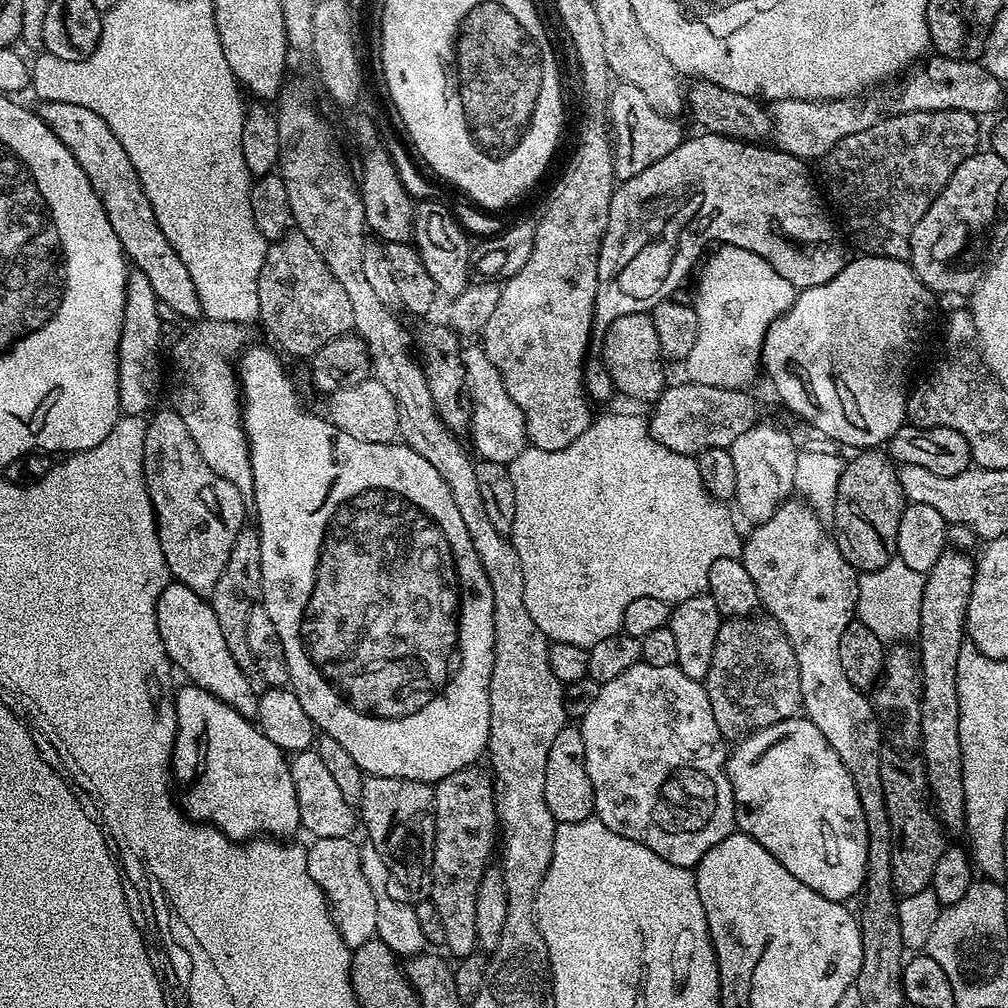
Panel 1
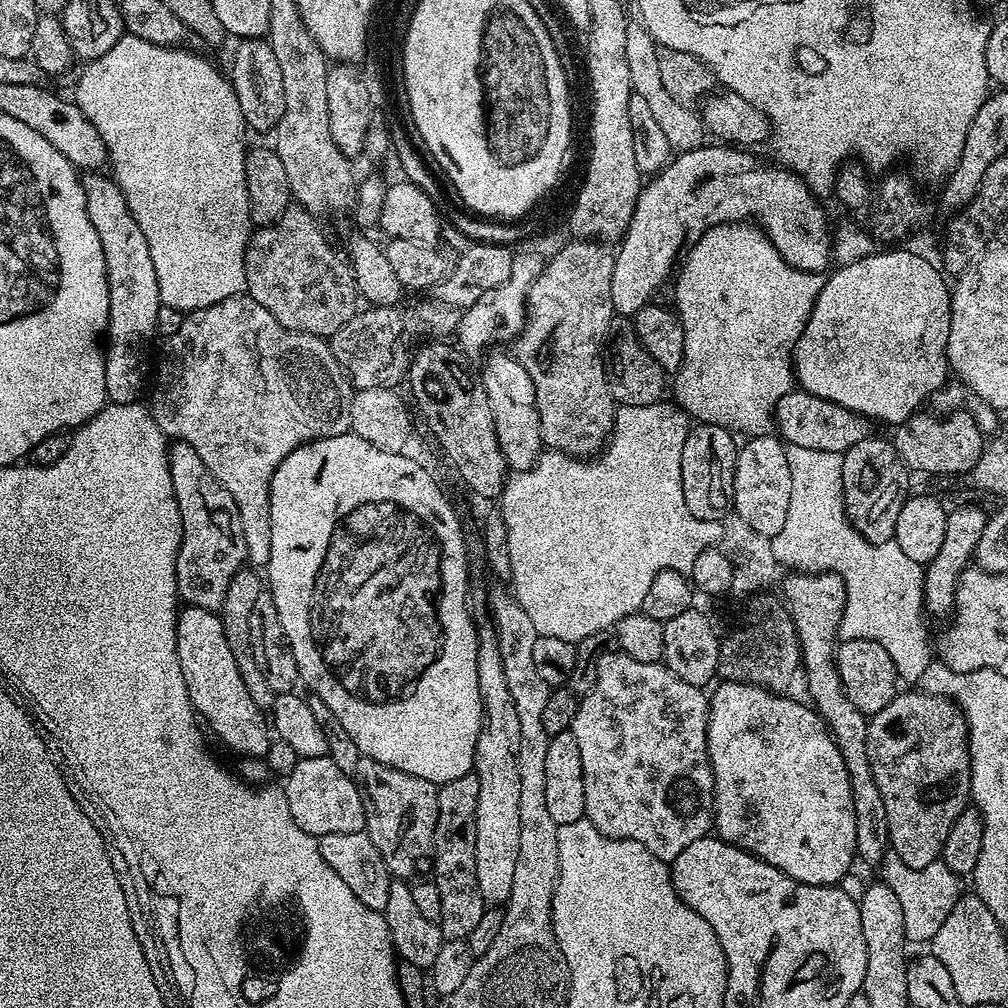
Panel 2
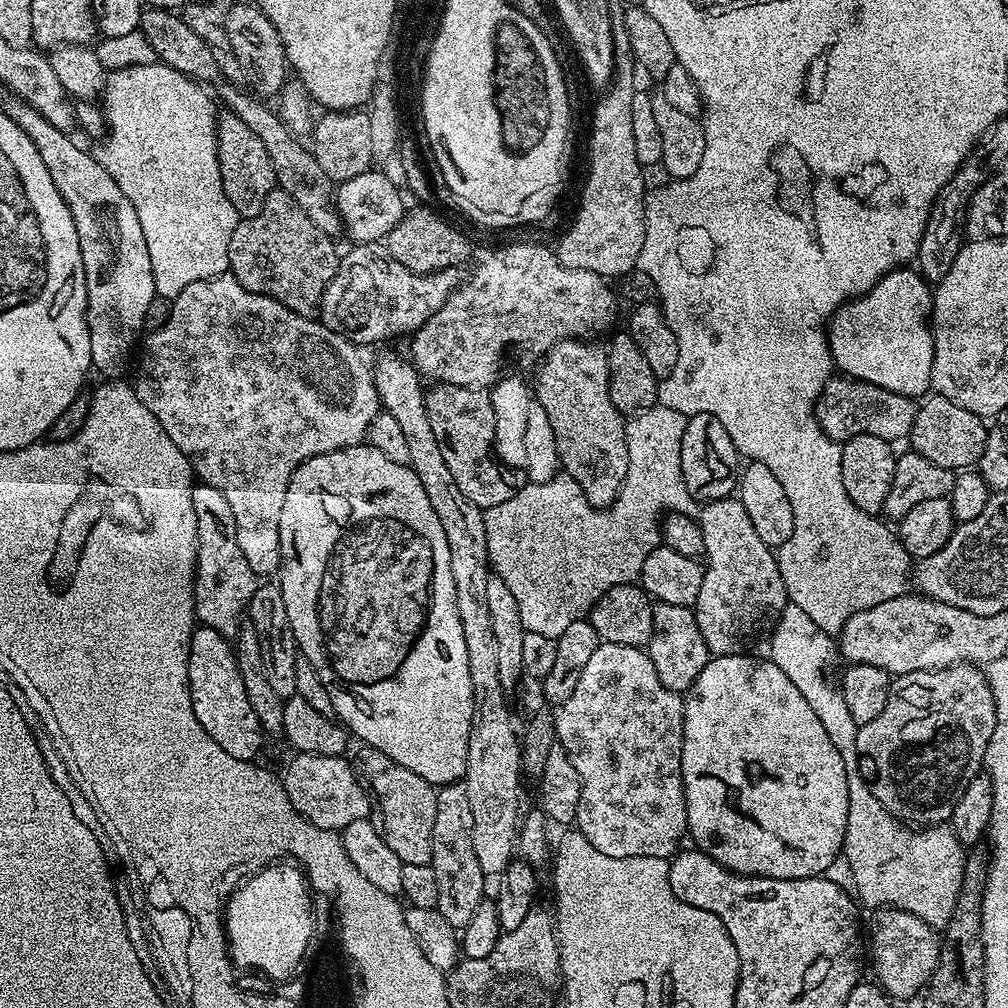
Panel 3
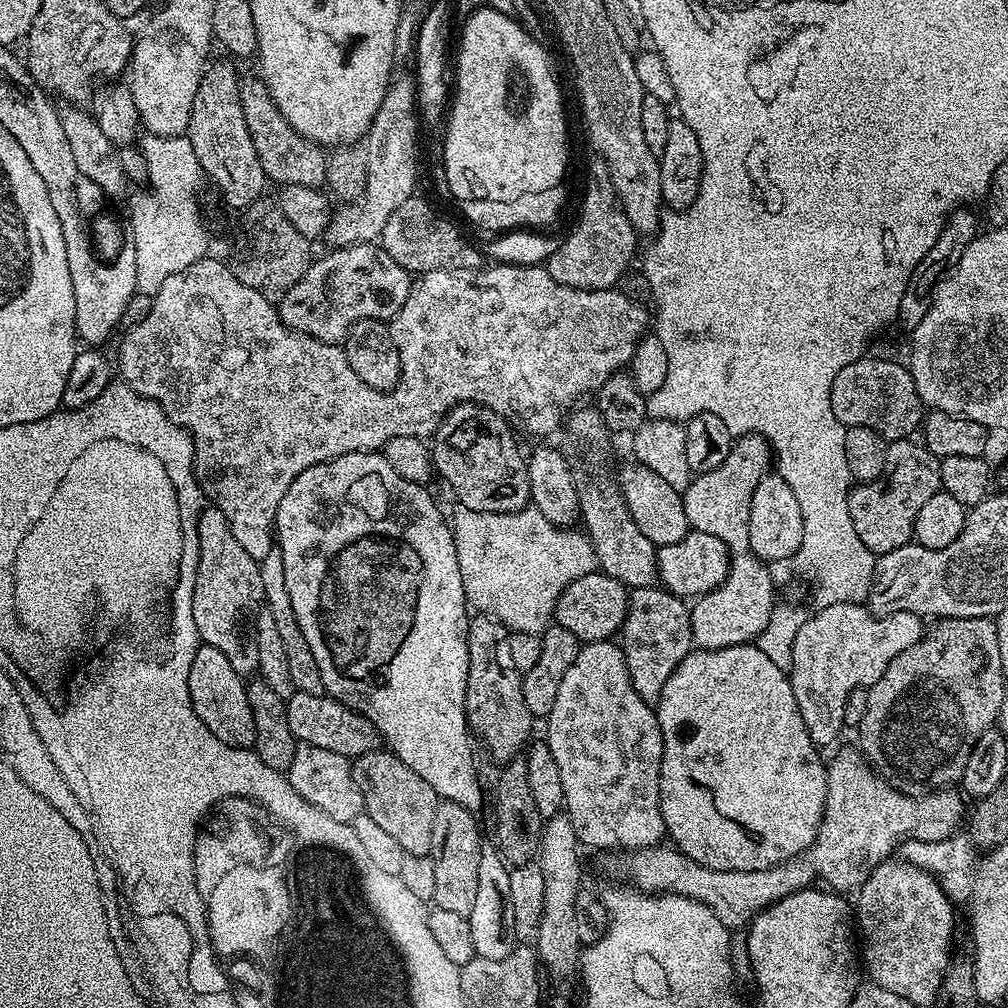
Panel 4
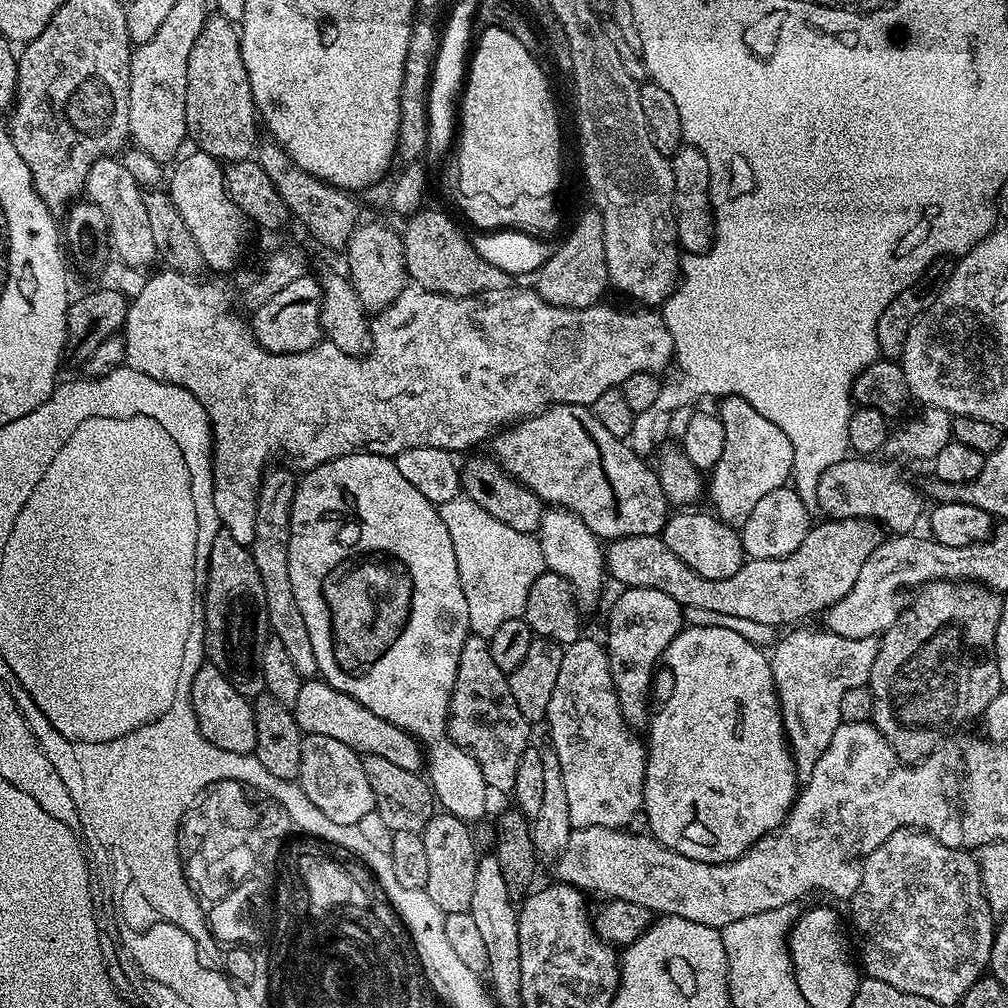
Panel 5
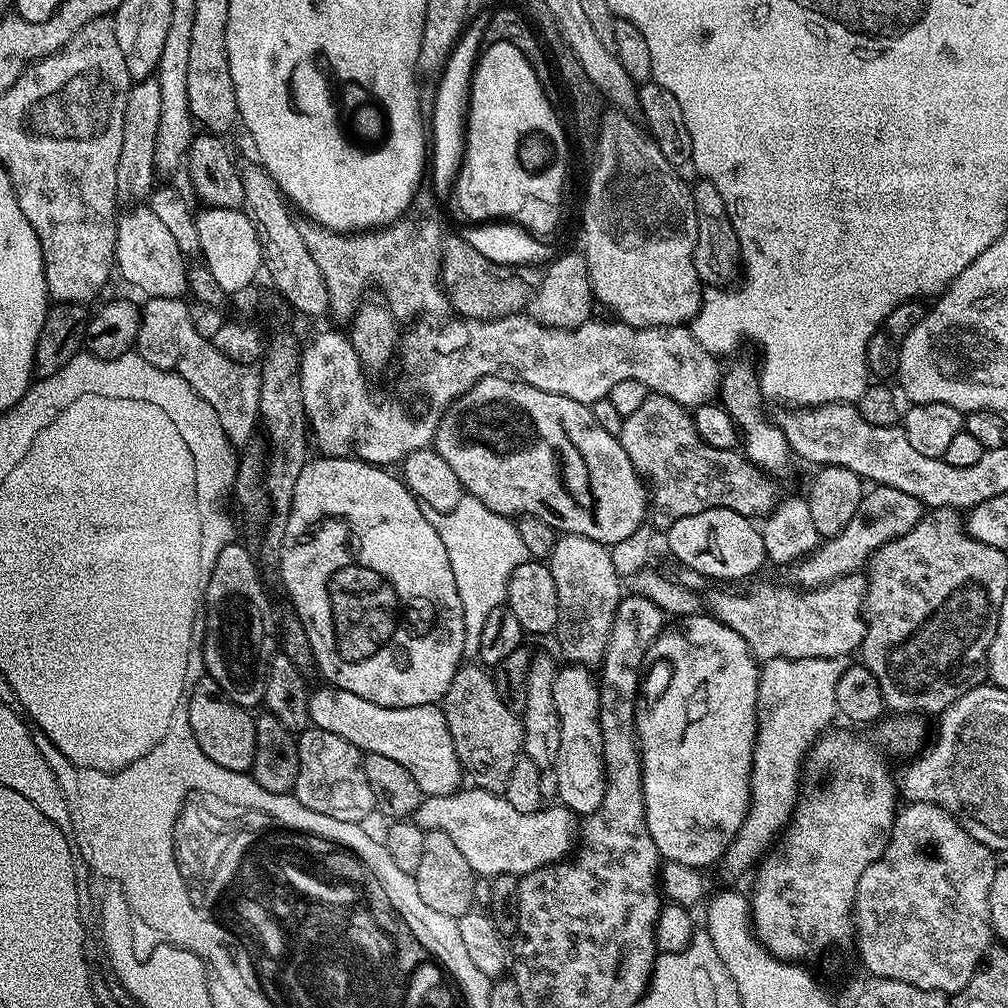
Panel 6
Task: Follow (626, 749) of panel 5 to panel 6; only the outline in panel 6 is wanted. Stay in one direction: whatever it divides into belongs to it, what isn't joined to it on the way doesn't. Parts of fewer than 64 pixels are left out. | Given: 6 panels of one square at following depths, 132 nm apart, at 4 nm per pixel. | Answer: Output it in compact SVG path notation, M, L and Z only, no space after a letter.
M564 666L554 678L554 706L560 719L560 745L558 746L559 803L577 817L589 816L604 805L604 755L602 754L602 726L598 722L597 681L587 667Z

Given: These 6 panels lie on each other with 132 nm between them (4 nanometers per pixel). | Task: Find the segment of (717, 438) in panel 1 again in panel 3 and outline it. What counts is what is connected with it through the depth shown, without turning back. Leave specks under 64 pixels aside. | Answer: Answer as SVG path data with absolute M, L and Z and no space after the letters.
M840 374L828 379L822 394L817 398L816 421L820 423L820 429L837 442L862 434L897 442L903 436L904 439L911 437L917 407L917 401L913 397L894 394L894 390L884 390L882 386Z

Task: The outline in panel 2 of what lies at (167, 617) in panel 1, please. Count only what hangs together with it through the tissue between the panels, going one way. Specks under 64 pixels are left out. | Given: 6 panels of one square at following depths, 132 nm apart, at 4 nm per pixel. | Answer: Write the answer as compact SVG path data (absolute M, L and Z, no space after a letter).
M201 608L179 609L176 618L176 649L178 650L178 662L182 666L182 674L186 678L186 690L190 694L192 708L197 717L229 748L237 752L240 758L264 758L268 752L268 736L270 740L270 720L265 709L258 707L250 693L246 691L242 677L238 674L237 663L234 662L233 652L230 651L229 643L226 642L223 622L219 615L210 610Z

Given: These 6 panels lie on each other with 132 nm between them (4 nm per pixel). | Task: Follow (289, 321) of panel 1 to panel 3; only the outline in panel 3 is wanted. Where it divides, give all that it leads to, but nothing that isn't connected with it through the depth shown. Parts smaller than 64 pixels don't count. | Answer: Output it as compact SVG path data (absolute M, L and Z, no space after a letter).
M275 187L262 202L262 210L241 219L230 234L228 272L248 292L274 298L300 316L312 316L319 309L324 287L336 273L338 251L332 244L333 237L318 230L290 194Z

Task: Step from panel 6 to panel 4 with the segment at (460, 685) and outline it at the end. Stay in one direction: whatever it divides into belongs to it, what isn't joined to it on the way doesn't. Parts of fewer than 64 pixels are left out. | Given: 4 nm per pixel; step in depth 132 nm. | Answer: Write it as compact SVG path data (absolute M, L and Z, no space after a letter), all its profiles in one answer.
M476 614L468 622L468 681L464 709L469 729L475 739L488 747L499 762L507 762L525 751L532 732L534 718L526 710L520 685L522 673L510 658L509 629L492 616Z

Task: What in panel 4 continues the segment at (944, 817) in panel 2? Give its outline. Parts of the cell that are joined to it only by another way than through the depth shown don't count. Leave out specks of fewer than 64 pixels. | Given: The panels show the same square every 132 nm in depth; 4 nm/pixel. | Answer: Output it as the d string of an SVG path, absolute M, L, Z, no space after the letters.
M986 616L950 618L949 620L940 618L935 621L935 624L936 628L929 627L917 644L902 650L902 654L898 654L894 658L894 662L890 662L890 666L886 666L886 672L882 674L882 678L878 678L878 682L871 684L868 688L866 714L862 714L862 722L858 725L858 732L860 732L858 748L864 759L899 792L904 792L913 798L919 798L933 791L934 786L952 786L955 785L952 784L955 780L956 783L963 781L964 767L966 762L970 762L970 754L974 750L978 738L999 721L1000 707L1006 699L1006 692L1004 692L1006 673L1002 670L1002 650L998 650L998 630L995 619Z

